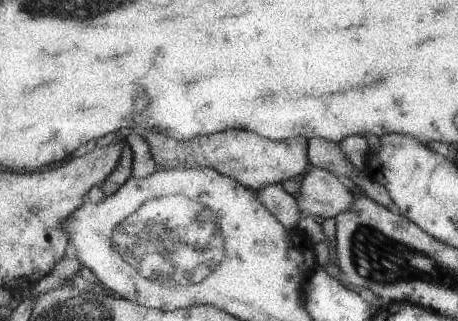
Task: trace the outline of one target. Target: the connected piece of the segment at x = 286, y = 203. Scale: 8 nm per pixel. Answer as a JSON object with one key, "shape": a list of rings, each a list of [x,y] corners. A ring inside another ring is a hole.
{"shape":[[[271,184],[264,190],[255,191],[255,196],[265,204],[270,212],[278,218],[281,224],[287,229],[297,230],[299,220],[303,218],[303,213],[295,196],[292,196],[283,188],[283,184]]]}

